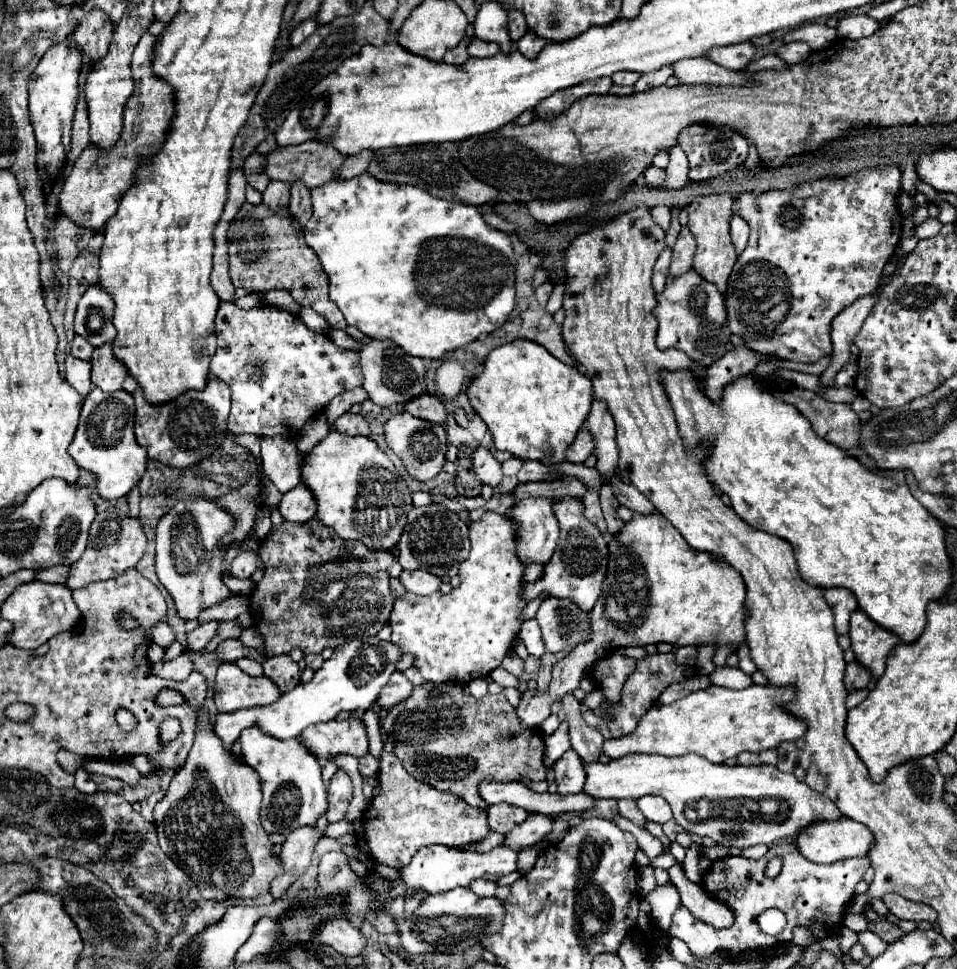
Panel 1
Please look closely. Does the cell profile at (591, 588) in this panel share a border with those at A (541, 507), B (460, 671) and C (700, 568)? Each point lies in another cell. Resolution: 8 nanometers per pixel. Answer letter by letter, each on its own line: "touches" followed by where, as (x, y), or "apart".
A: touches (559, 531)
B: touches (523, 593)
C: touches (605, 572)

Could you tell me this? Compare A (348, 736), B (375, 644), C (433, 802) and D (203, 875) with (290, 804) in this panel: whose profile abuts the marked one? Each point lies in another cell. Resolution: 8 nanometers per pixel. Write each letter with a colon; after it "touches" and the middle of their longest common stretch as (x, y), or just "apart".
A: touches (309, 749)
B: touches (267, 733)
C: apart
D: touches (261, 795)

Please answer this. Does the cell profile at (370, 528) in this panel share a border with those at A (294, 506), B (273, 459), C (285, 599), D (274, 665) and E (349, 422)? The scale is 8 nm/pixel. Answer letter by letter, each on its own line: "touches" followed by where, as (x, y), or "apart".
A: touches (314, 496)
B: touches (300, 474)
C: touches (350, 539)
D: apart
E: touches (350, 435)

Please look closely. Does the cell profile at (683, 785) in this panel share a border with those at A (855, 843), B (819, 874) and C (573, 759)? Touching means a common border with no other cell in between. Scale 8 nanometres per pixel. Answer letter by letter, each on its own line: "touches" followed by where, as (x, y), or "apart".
A: touches (817, 824)
B: touches (776, 842)
C: touches (585, 776)

